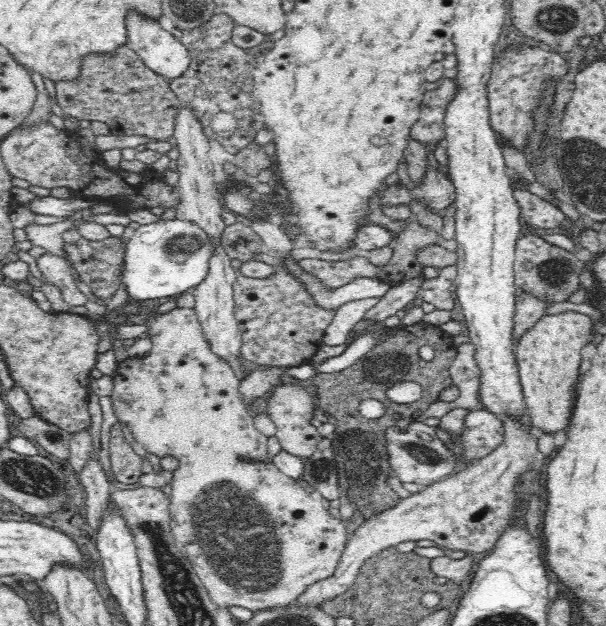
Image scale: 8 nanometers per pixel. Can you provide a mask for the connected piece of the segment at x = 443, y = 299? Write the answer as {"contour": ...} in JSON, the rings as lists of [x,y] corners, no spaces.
{"contour":[[[448,265],[439,268],[437,276],[426,281],[418,290],[417,297],[435,305],[436,310],[450,311],[454,307],[454,299],[452,299],[452,283],[456,281],[457,266]]]}

